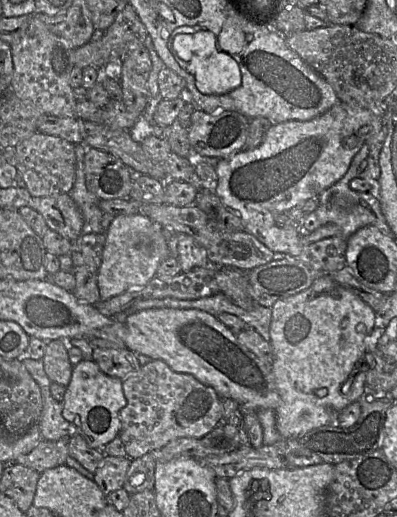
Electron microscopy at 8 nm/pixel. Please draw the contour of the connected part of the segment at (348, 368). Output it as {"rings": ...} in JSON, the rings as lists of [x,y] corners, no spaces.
{"rings":[[[330,277],[319,278],[308,289],[276,301],[271,309],[271,370],[279,394],[279,404],[274,410],[276,428],[283,439],[294,439],[318,427],[333,424],[338,414],[362,395],[366,387],[366,375],[362,371],[364,340],[375,326],[377,313]]]}

